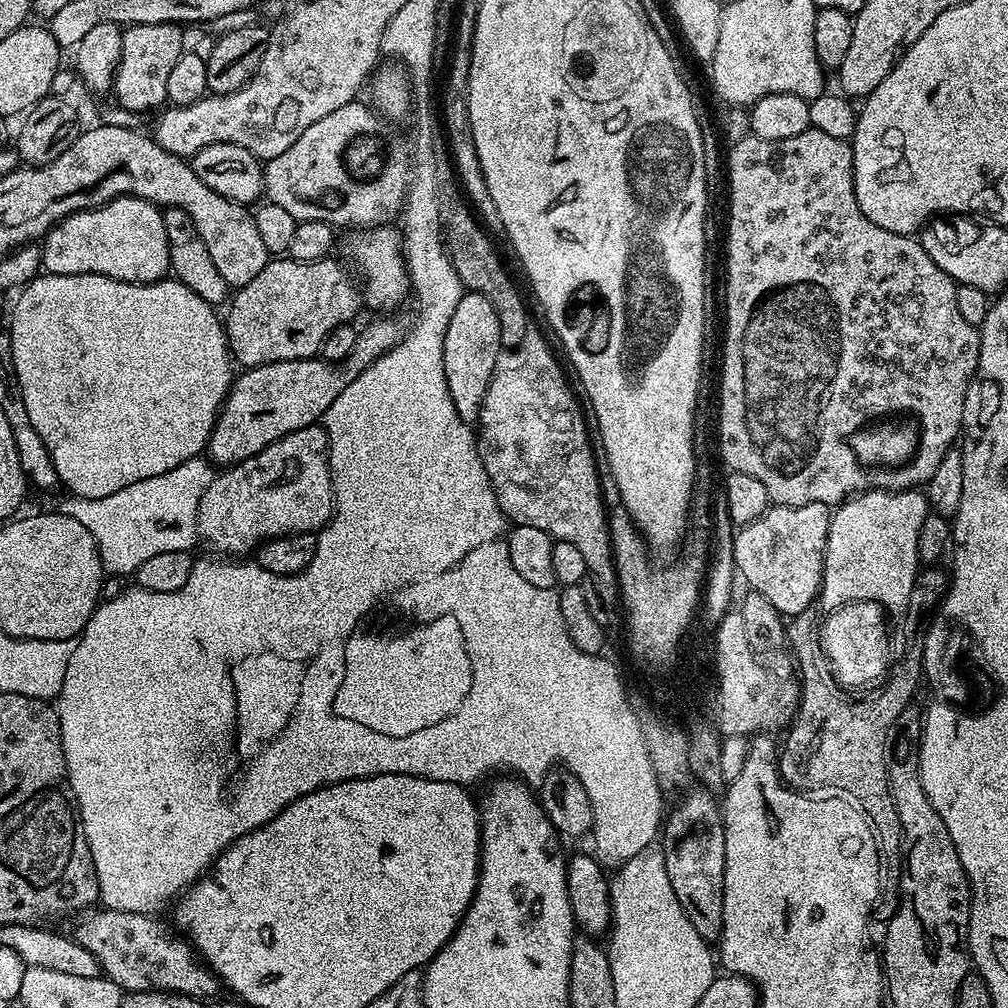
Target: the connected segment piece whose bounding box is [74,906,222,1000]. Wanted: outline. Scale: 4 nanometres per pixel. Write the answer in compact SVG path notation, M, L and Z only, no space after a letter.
M100 906L85 911L79 920L80 925L74 931L75 939L96 956L107 979L113 980L125 993L175 992L181 996L194 996L197 1000L208 1000L216 991L221 991L222 985L215 972L198 958L191 943L183 935L171 936L151 915L119 912Z

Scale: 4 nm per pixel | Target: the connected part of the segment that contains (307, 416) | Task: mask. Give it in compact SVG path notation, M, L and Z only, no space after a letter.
M392 314L381 316L384 317L370 321L368 329L357 335L354 350L339 363L313 358L244 368L241 376L239 373L233 379L232 390L216 418L216 429L208 439L206 452L211 463L216 466L240 464L246 458L266 450L266 446L278 442L286 434L294 434L294 430L302 430L323 418L330 402L334 402L334 398L338 398L338 394L342 394L342 390L346 390L346 386L354 382L366 366L382 358L382 354L394 350L394 346L404 339L406 328Z

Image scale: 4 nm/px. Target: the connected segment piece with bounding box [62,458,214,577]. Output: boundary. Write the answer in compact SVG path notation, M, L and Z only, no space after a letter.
M207 459L187 460L174 470L166 470L166 474L142 478L142 482L134 482L115 494L106 494L106 498L69 495L62 511L94 534L105 573L131 577L154 554L189 551L191 544L197 543L198 502L202 502L213 475L213 465Z

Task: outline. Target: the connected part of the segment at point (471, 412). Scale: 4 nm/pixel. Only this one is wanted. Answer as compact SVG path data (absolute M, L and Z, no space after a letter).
M465 291L458 302L458 310L454 310L454 318L450 318L450 326L446 326L446 334L442 345L442 366L446 370L446 386L458 414L464 420L476 422L481 419L486 390L490 386L490 378L494 374L494 362L500 357L500 316L497 305L492 304L485 296L477 292Z

